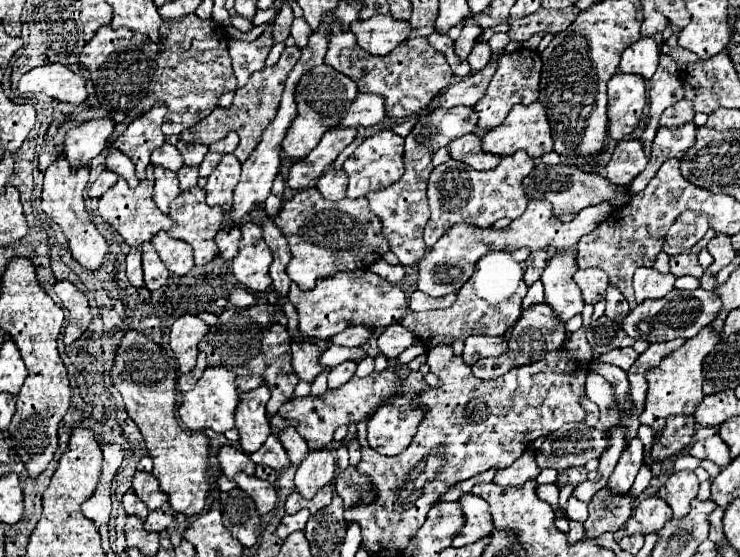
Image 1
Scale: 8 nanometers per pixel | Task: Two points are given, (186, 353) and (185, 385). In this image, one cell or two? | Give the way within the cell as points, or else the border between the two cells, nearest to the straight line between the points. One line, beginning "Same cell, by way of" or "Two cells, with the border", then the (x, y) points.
Two cells, with the border (179, 375), (188, 374), (188, 372), (191, 372), (194, 369), (194, 366), (196, 366), (197, 364), (197, 357), (199, 352)

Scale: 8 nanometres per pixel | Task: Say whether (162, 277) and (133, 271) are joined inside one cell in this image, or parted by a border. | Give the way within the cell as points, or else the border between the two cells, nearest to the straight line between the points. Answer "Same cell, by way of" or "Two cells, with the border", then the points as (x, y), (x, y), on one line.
Two cells, with the border (141, 247), (141, 259), (145, 286)

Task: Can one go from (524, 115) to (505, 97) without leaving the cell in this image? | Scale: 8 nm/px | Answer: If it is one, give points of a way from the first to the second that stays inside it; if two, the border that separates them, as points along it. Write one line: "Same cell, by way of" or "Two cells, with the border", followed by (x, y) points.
Two cells, with the border (482, 132), (500, 126), (514, 106), (518, 104), (530, 105), (538, 101)

